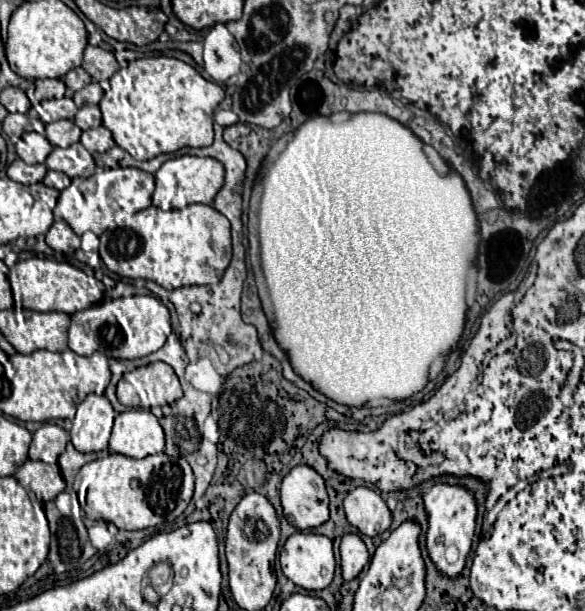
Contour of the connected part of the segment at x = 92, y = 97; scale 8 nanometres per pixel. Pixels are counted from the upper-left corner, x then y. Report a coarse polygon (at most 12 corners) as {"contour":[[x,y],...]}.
{"contour":[[90,82],[72,94],[74,104],[98,104],[102,88],[98,82]]}

